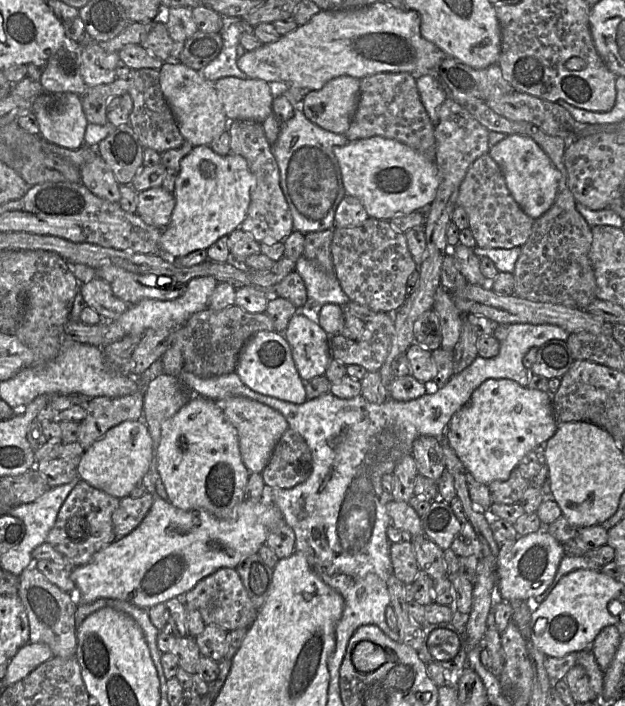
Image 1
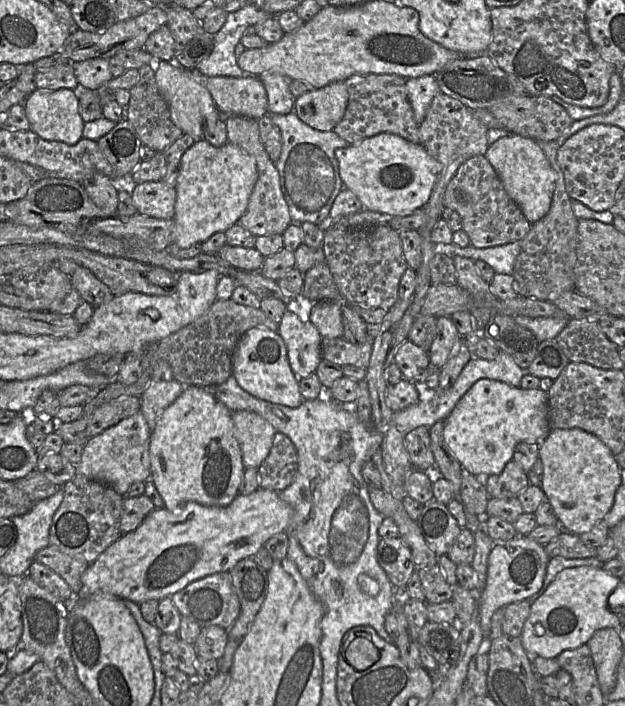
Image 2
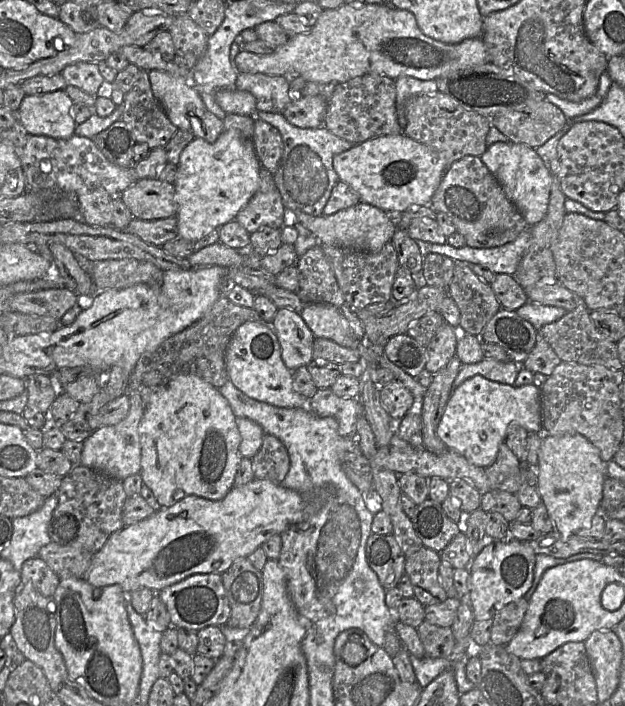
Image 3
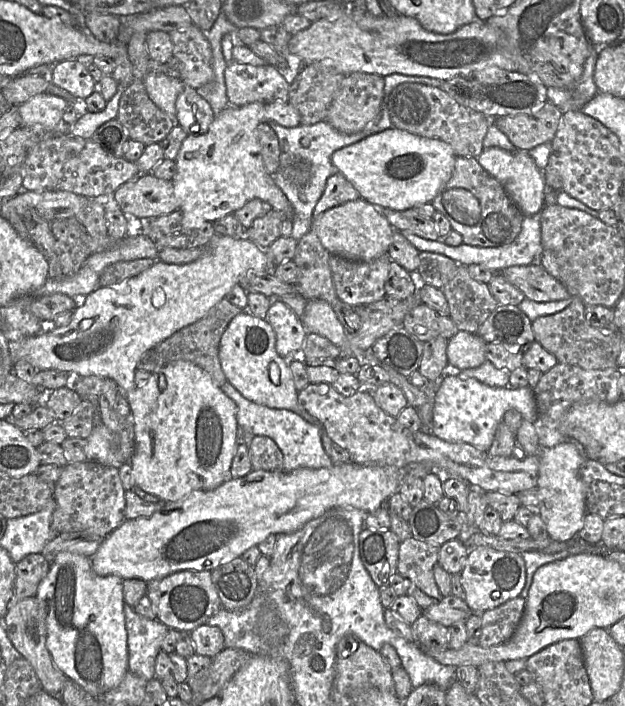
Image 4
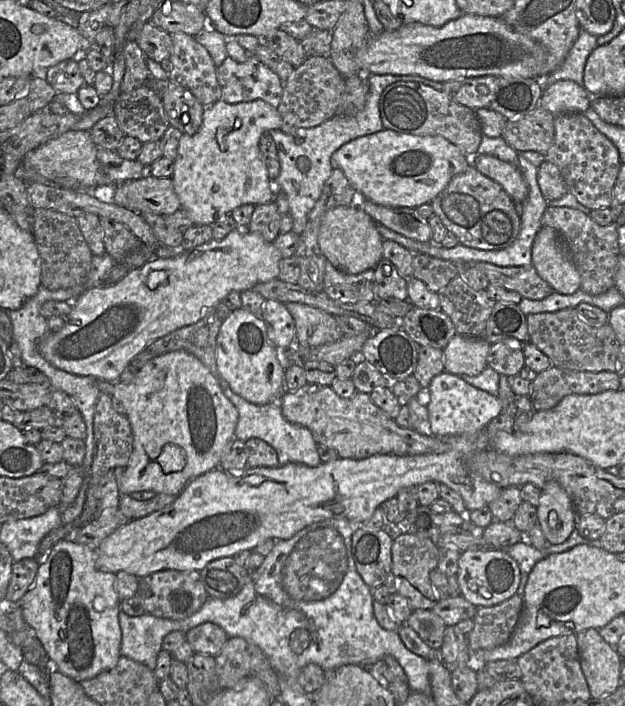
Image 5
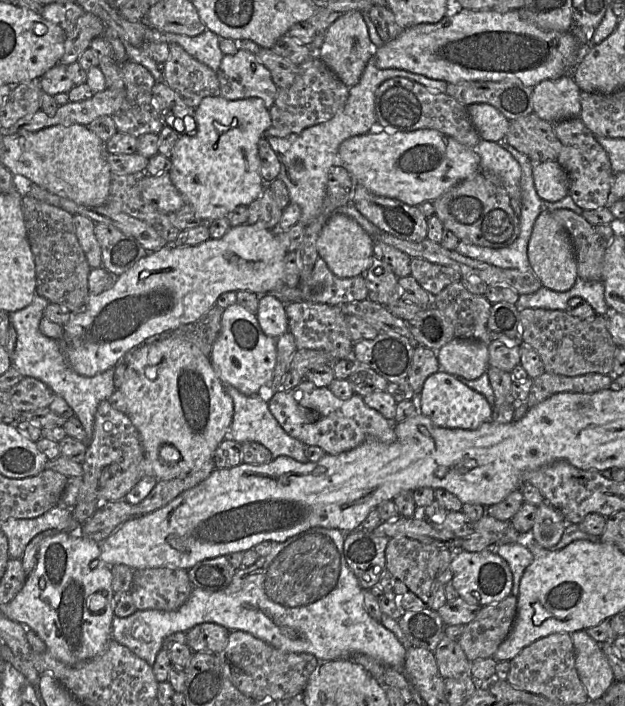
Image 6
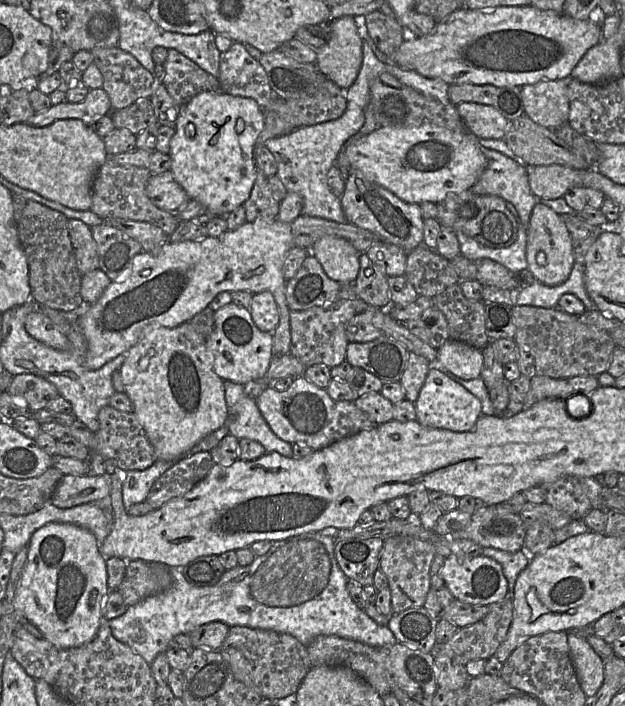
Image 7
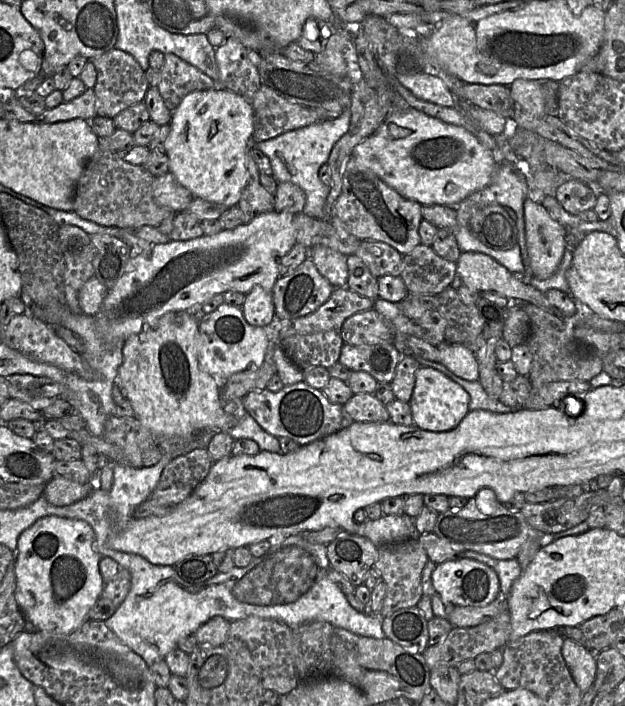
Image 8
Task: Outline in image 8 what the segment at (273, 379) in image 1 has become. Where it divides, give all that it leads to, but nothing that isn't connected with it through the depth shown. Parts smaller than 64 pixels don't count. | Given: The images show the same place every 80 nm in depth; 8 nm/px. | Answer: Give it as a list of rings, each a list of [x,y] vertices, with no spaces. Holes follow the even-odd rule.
[[[222,304],[198,322],[197,352],[202,368],[212,376],[229,378],[243,371],[259,369],[270,346],[263,327],[247,323],[240,307]]]

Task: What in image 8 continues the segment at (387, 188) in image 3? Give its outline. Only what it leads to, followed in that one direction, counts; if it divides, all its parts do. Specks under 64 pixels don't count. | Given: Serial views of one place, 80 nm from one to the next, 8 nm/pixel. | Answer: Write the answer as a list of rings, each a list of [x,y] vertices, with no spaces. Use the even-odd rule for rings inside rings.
[[[415,109],[388,114],[371,136],[354,147],[352,156],[402,197],[422,206],[457,206],[469,195],[487,187],[496,168],[493,152],[486,149],[465,129],[447,124]]]

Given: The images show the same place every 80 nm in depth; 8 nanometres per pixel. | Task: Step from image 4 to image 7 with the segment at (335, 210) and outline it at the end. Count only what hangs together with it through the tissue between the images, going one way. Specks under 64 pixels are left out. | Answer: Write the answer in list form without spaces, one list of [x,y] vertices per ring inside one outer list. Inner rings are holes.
[[[325,236],[308,251],[321,264],[325,274],[333,281],[354,283],[360,270],[360,252],[342,238]]]

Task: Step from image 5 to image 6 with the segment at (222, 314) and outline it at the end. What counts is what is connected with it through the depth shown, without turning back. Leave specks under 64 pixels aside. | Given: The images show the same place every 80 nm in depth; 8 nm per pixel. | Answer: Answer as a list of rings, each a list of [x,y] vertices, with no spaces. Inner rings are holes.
[[[215,305],[207,314],[197,321],[182,325],[173,331],[152,336],[148,338],[145,343],[166,338],[182,339],[198,347],[206,357],[210,358],[213,344],[221,329],[223,311],[223,308]]]

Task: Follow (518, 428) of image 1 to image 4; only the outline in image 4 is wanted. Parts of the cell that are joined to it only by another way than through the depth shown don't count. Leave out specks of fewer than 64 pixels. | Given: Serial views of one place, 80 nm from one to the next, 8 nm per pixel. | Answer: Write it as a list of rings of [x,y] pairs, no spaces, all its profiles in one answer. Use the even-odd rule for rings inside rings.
[[[448,371],[441,378],[436,391],[431,433],[443,441],[469,444],[477,450],[488,452],[498,425],[503,422],[505,412],[510,409],[517,410],[523,420],[538,426],[538,412],[532,388],[490,387],[475,378],[462,379]]]

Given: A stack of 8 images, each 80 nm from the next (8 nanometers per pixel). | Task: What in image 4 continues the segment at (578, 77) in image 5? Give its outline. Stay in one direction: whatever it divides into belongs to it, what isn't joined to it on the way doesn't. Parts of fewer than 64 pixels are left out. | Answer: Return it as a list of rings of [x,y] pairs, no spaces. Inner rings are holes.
[[[594,47],[584,64],[581,78],[572,89],[548,87],[547,101],[554,104],[562,113],[579,111],[598,93],[594,82],[594,69],[598,48]]]

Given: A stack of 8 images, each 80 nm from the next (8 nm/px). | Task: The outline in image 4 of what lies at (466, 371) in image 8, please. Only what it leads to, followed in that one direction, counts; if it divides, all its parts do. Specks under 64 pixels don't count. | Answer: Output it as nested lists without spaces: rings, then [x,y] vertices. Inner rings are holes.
[[[458,331],[448,340],[447,359],[450,370],[462,371],[482,365],[486,361],[486,345],[478,334]]]

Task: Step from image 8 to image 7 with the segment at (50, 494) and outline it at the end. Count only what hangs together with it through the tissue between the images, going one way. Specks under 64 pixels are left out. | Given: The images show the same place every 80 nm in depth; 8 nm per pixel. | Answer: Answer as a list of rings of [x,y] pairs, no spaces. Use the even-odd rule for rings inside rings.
[[[64,475],[56,486],[50,503],[61,509],[72,508],[81,504],[96,503],[109,496],[111,475],[73,476]]]

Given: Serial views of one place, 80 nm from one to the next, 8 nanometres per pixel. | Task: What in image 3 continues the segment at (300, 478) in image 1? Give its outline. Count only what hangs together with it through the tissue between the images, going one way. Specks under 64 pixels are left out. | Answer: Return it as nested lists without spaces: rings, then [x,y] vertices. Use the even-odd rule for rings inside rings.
[[[265,434],[259,451],[252,458],[256,479],[270,480],[282,484],[289,469],[287,448],[277,437]]]

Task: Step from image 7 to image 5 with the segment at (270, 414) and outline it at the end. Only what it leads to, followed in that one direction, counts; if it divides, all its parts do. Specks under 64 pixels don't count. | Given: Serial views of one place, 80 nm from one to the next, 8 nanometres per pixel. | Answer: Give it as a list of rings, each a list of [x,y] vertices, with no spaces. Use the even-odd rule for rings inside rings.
[[[307,383],[296,391],[287,391],[278,403],[289,422],[308,428],[317,445],[334,449],[340,458],[361,460],[380,454],[413,456],[450,450],[450,444],[441,438],[400,427],[372,403],[367,393],[356,392],[351,398],[341,398],[330,386]]]

